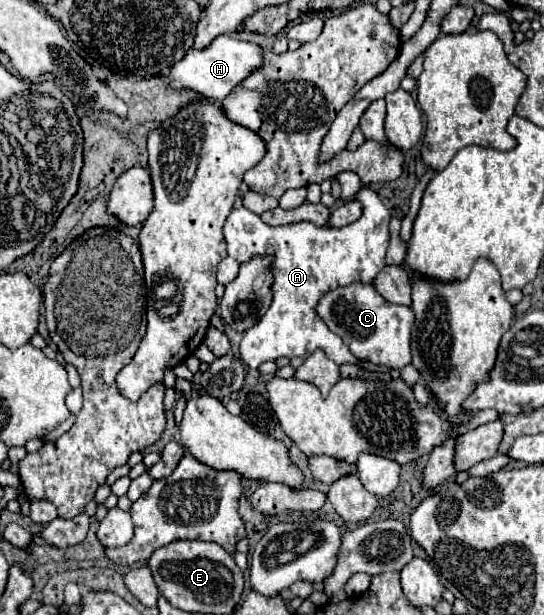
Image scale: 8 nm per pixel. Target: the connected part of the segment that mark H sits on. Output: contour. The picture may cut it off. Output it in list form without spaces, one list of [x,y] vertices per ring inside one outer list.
[[[228,34],[216,36],[212,40],[210,46],[196,50],[190,48],[186,52],[186,56],[176,62],[168,74],[168,86],[172,90],[194,90],[198,94],[202,94],[204,98],[214,98],[216,102],[222,102],[224,96],[228,96],[228,92],[240,84],[240,80],[244,80],[244,76],[248,76],[248,72],[260,68],[262,64],[262,48],[250,42],[242,42],[236,40]]]

